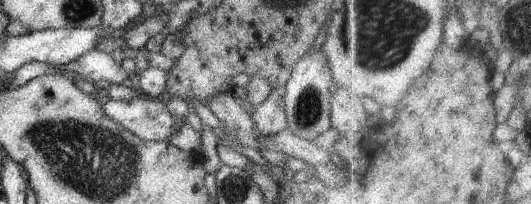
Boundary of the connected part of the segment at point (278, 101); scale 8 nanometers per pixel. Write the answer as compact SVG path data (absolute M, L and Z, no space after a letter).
M273 88L270 95L251 114L258 131L271 136L288 127L283 90Z

